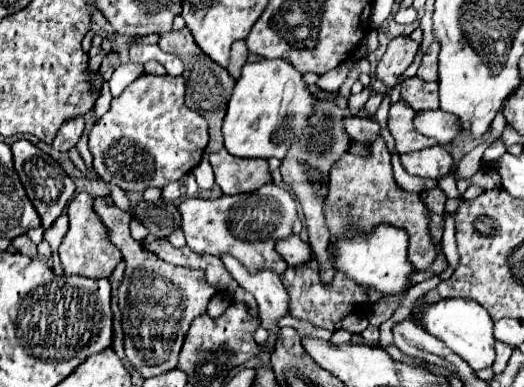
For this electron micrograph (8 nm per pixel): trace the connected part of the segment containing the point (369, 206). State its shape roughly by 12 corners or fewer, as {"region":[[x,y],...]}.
{"region":[[382,135],[366,157],[332,165],[328,207],[408,229],[408,255],[430,269],[430,211],[396,183]]}

